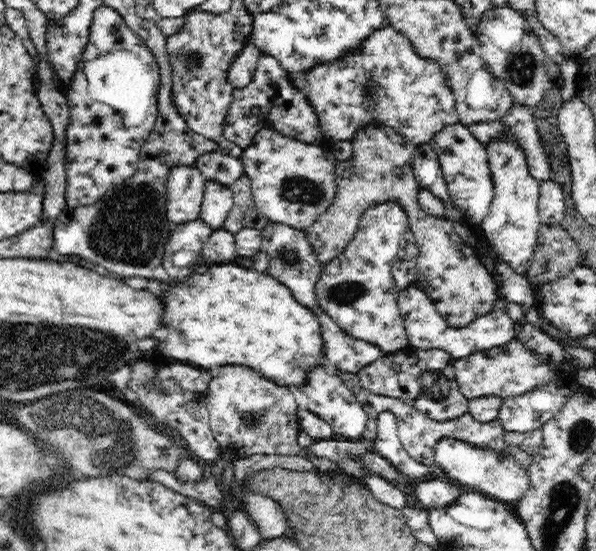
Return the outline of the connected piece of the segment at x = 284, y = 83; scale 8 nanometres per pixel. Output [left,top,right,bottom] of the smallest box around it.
[223,55,325,148]

